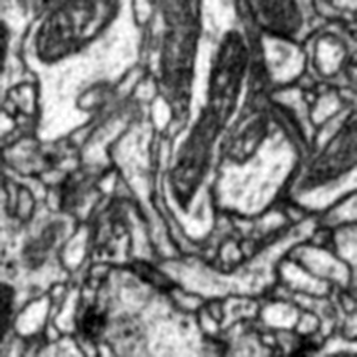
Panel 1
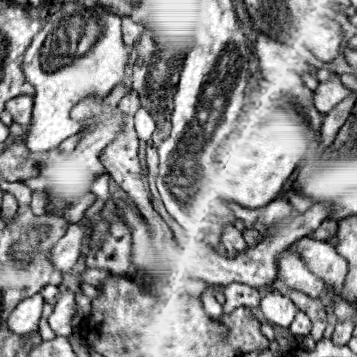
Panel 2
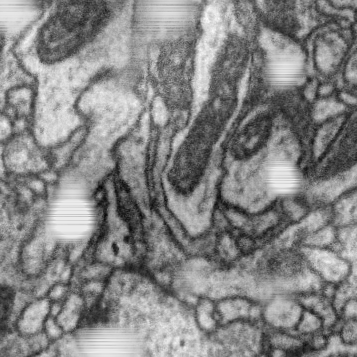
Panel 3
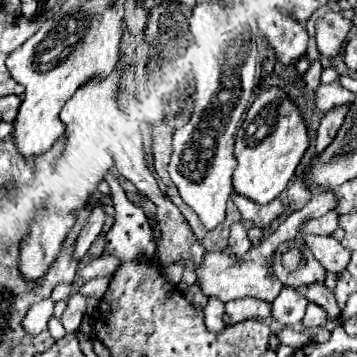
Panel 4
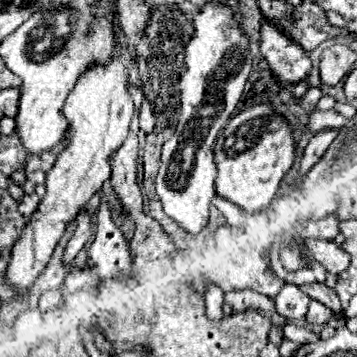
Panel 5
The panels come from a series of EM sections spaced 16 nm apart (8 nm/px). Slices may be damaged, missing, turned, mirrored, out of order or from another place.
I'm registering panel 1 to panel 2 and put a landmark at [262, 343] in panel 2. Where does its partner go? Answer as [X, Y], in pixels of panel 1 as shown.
[263, 353]

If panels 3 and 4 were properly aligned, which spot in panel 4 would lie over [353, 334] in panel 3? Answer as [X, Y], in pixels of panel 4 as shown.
[356, 327]

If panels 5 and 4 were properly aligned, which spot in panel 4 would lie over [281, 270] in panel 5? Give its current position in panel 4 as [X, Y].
[281, 273]

